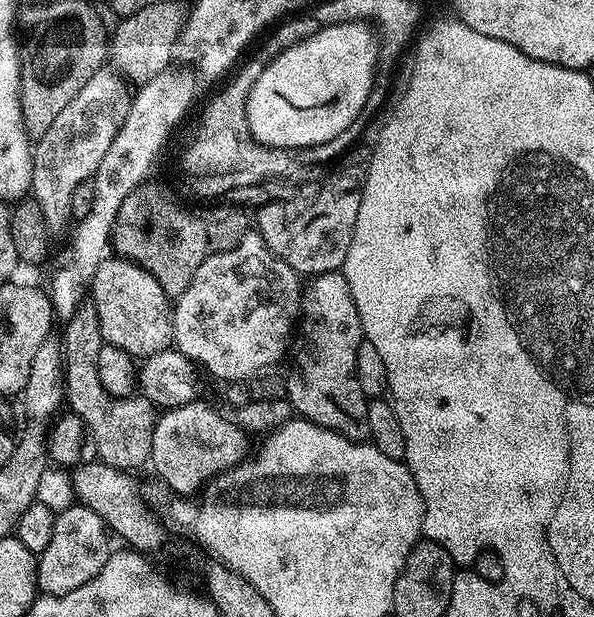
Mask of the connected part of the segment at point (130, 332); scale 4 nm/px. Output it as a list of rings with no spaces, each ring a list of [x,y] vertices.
[[[109,256],[95,271],[91,304],[99,315],[102,342],[127,351],[134,359],[149,358],[174,344],[171,299],[142,265]]]

